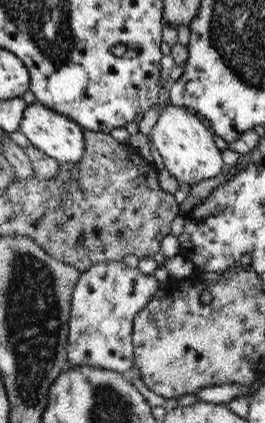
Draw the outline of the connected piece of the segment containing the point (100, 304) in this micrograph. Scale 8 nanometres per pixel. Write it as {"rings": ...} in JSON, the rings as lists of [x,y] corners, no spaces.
{"rings":[[[123,261],[102,262],[80,272],[68,332],[70,367],[89,365],[127,373],[133,365],[133,319],[161,286],[153,274],[145,275],[138,267],[128,267]]]}

